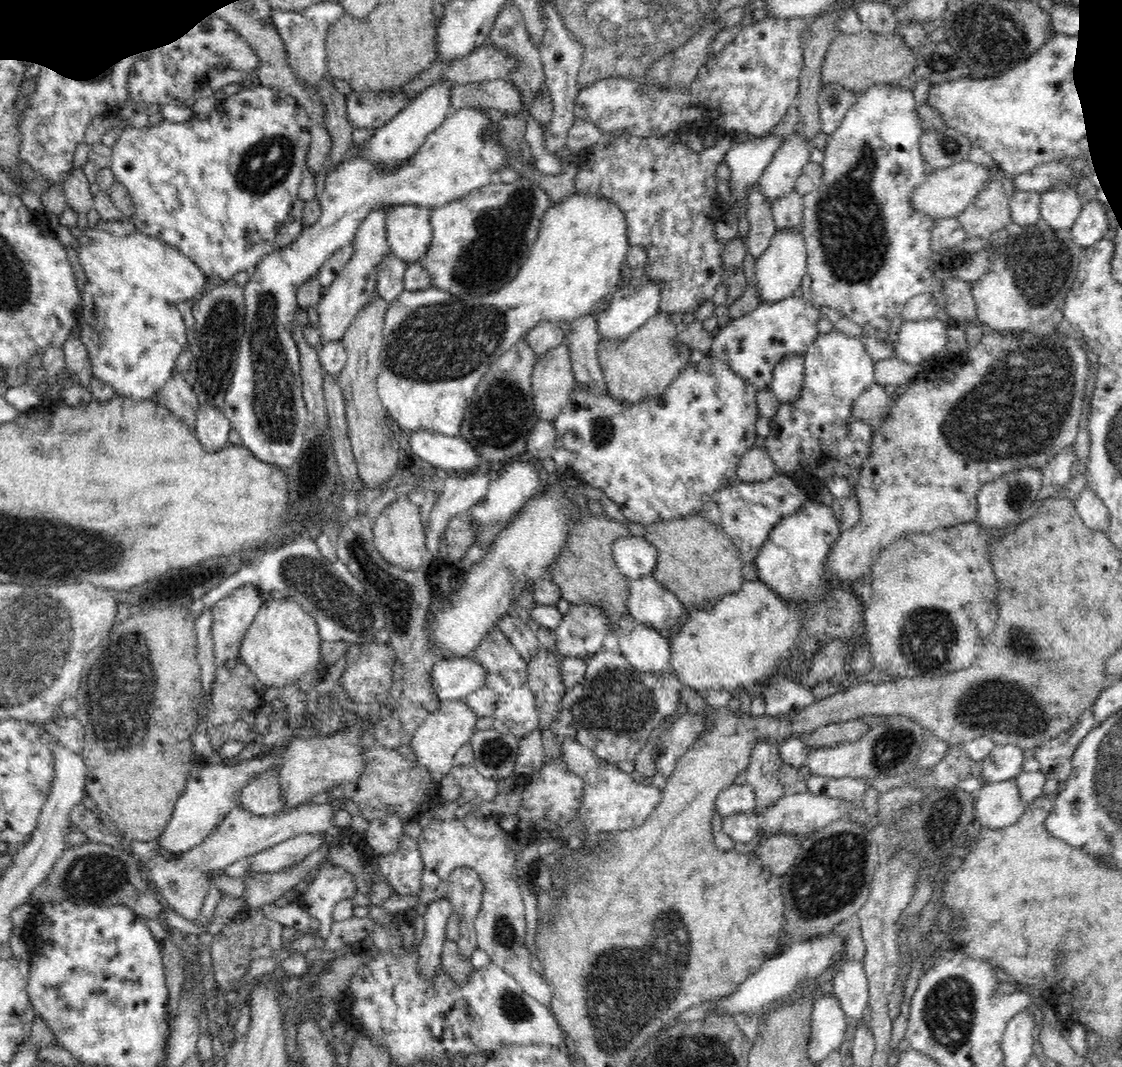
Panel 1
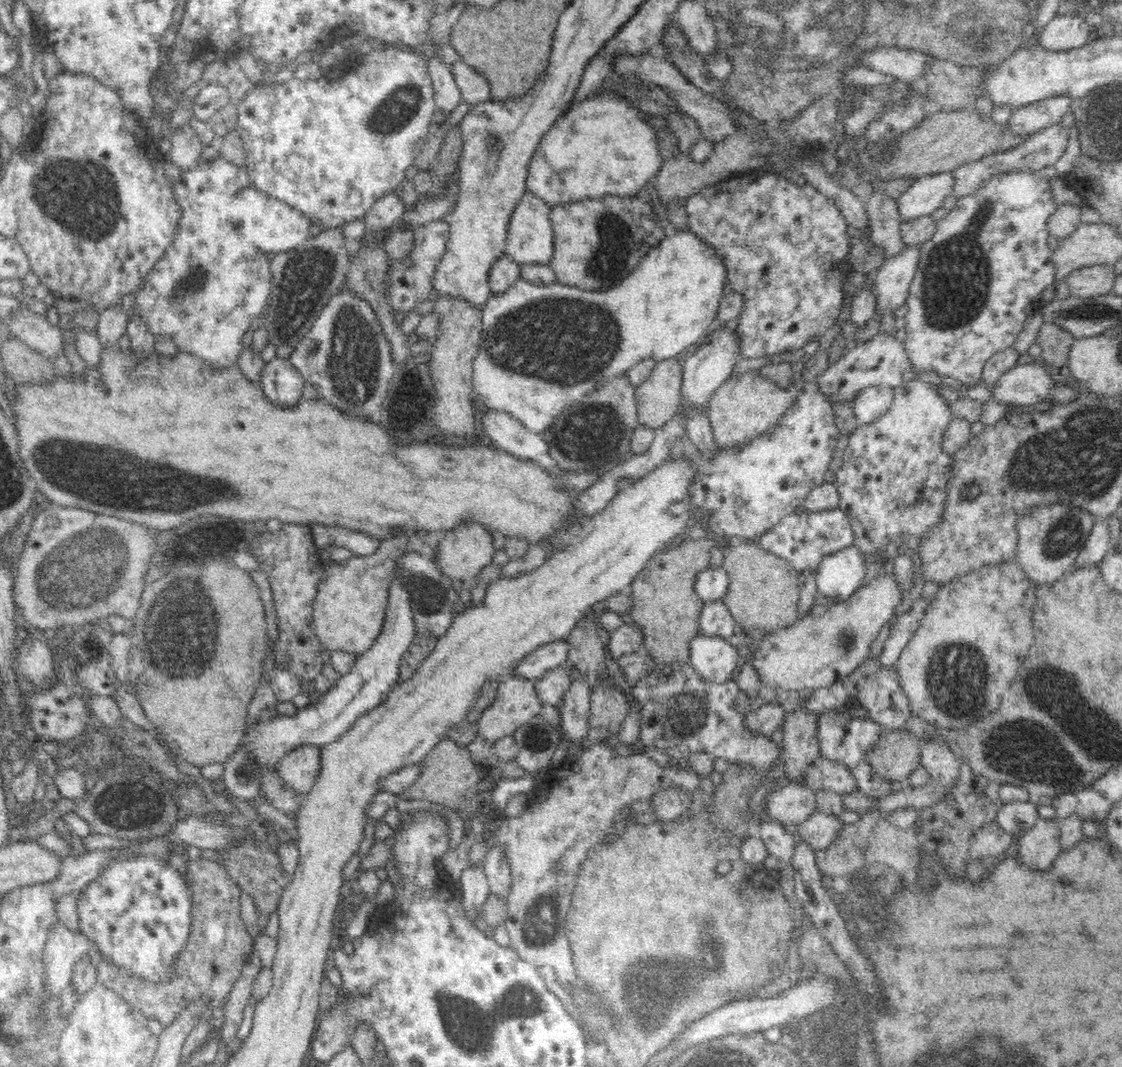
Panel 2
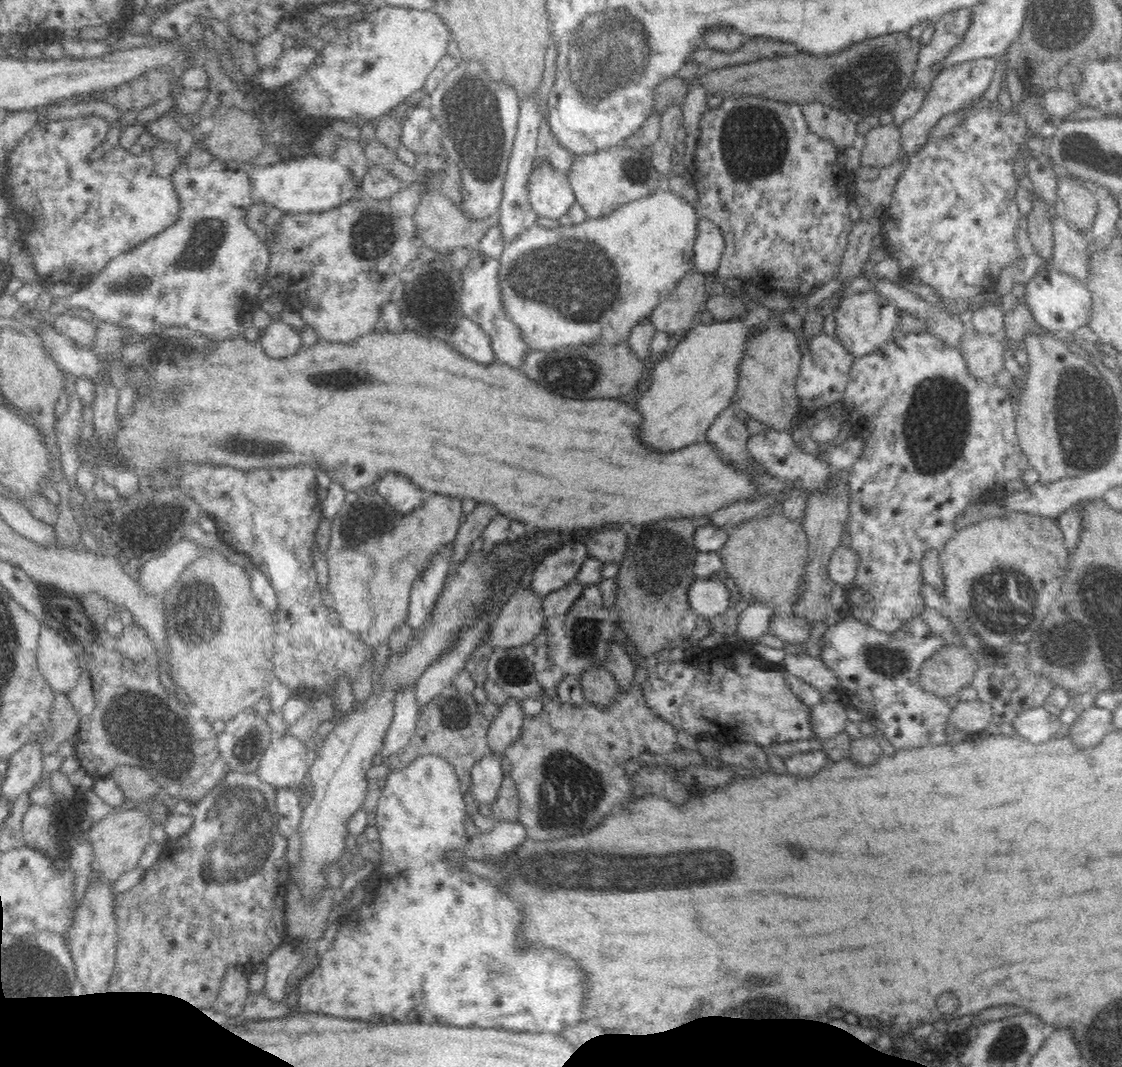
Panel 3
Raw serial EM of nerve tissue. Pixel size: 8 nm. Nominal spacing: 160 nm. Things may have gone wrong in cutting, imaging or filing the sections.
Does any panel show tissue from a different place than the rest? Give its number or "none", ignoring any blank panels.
none

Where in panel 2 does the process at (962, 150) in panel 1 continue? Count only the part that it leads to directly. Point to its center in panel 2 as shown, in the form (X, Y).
(1066, 220)

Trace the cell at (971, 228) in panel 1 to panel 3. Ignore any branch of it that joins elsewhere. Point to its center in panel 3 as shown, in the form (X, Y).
(1079, 206)

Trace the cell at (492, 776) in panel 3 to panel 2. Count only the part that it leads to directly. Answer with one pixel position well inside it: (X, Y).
(475, 888)

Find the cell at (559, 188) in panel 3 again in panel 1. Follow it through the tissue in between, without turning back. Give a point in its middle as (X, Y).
(409, 229)

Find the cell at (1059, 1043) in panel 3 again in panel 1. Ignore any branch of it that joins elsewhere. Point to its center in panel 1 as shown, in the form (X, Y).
(1018, 1042)

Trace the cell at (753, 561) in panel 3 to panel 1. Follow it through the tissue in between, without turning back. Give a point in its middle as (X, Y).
(698, 561)

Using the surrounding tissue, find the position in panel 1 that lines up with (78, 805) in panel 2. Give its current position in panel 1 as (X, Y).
(32, 886)

